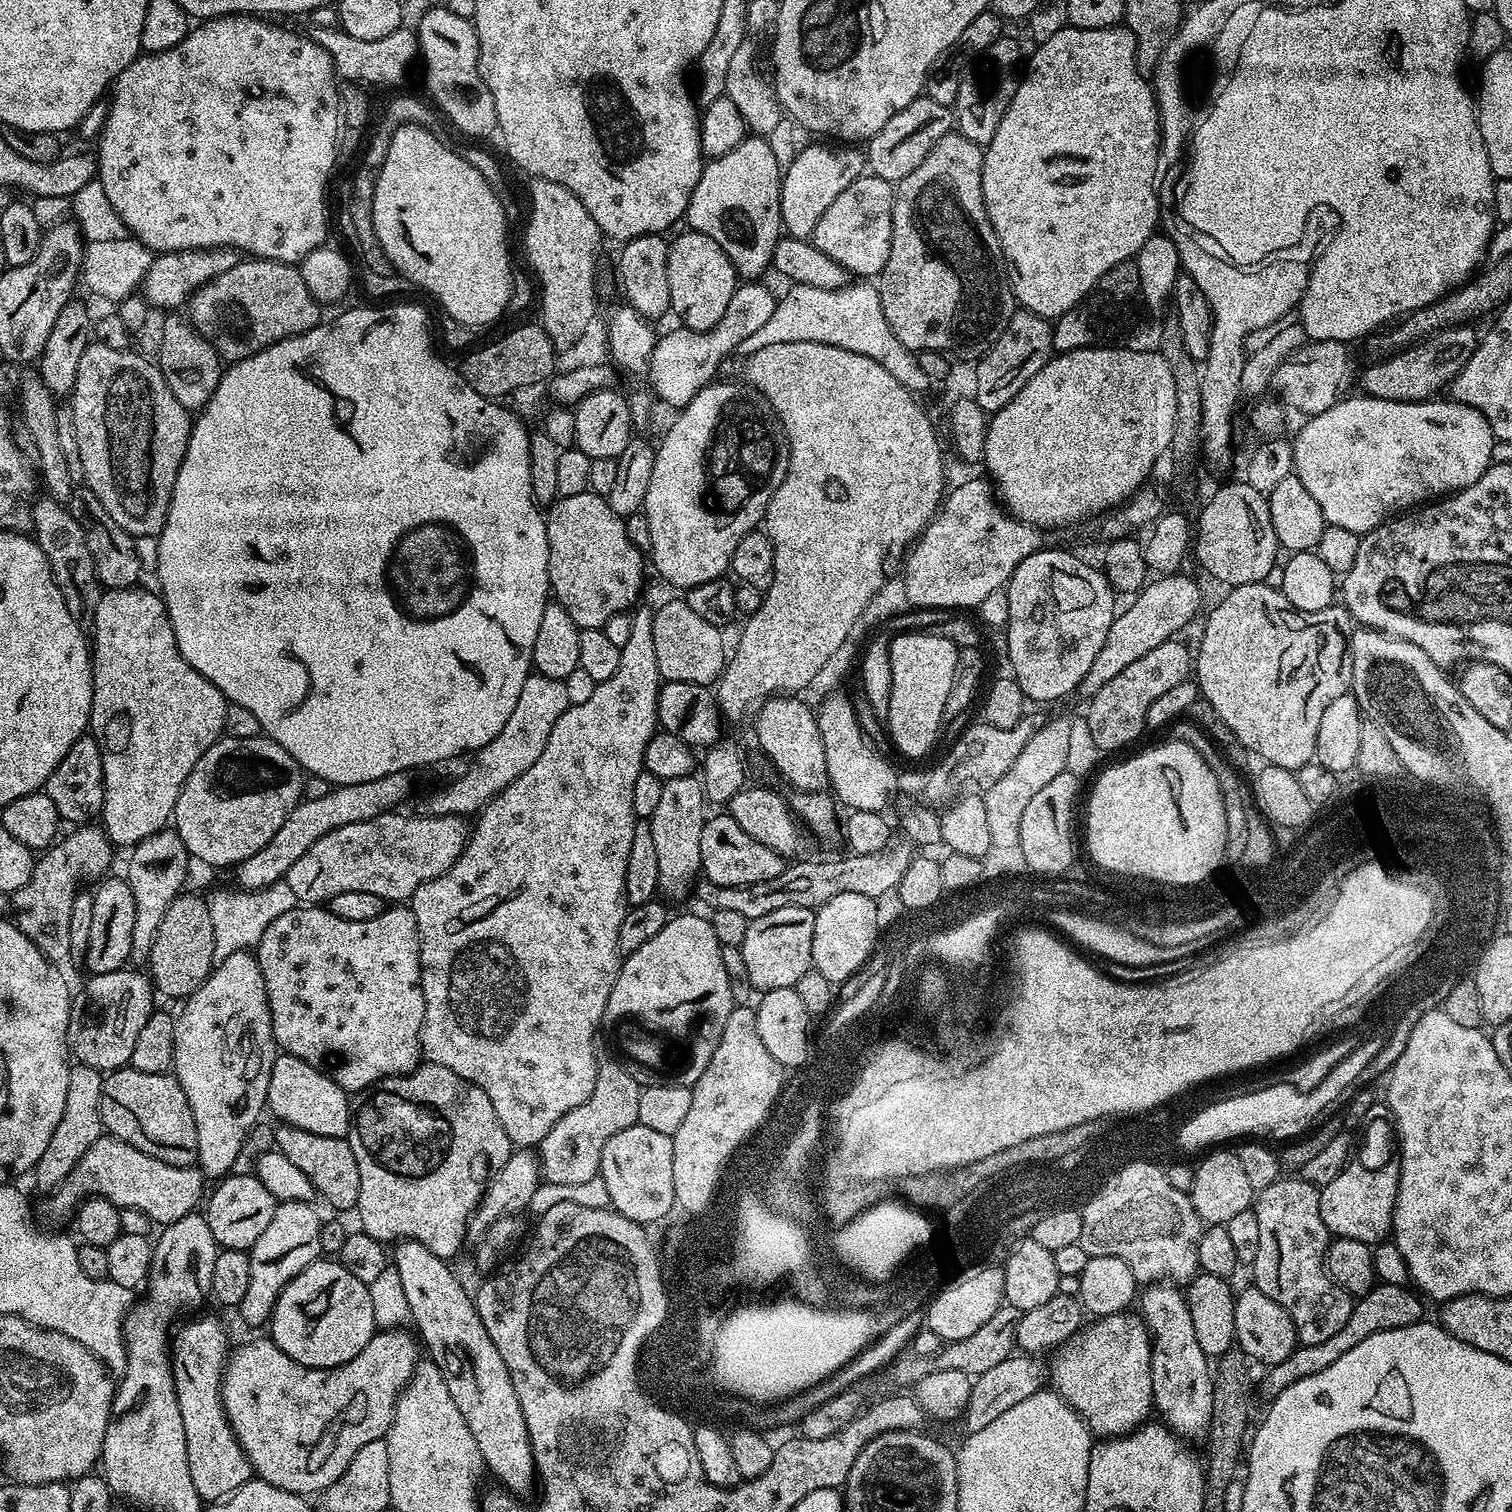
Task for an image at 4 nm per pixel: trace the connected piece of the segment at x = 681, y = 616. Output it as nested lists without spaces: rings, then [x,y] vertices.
[[[687,599],[670,600],[653,613],[654,650],[663,681],[690,682],[696,685],[713,685],[724,670],[727,651],[724,652],[723,631],[703,621],[690,609]]]

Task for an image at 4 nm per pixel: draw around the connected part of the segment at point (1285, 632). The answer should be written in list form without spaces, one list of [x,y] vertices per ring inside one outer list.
[[[1265,582],[1259,584],[1238,584],[1227,589],[1228,592],[1212,608],[1208,621],[1204,624],[1204,633],[1200,636],[1200,649],[1194,652],[1194,679],[1198,685],[1199,695],[1202,700],[1212,707],[1212,712],[1232,731],[1232,736],[1244,748],[1257,752],[1261,761],[1297,770],[1314,760],[1316,754],[1316,743],[1318,742],[1318,722],[1322,722],[1322,713],[1326,706],[1334,702],[1343,692],[1349,691],[1352,678],[1352,669],[1348,667],[1348,641],[1346,635],[1354,628],[1354,621],[1348,615],[1347,608],[1343,606],[1331,606],[1314,613],[1306,613],[1298,610],[1290,604],[1283,596],[1279,588],[1271,588]]]

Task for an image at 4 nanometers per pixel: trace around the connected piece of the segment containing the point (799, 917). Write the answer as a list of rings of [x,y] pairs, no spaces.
[[[782,906],[782,910],[770,910],[770,914],[762,914],[762,918],[748,921],[746,938],[740,943],[742,958],[746,958],[746,974],[750,974],[750,982],[754,982],[757,990],[770,988],[795,988],[798,978],[806,974],[812,967],[812,947],[814,946],[815,911],[802,906]]]

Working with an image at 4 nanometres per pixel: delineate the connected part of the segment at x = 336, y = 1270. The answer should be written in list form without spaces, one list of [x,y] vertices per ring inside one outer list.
[[[336,1258],[316,1260],[284,1287],[272,1311],[271,1328],[271,1340],[283,1352],[290,1354],[294,1362],[307,1368],[337,1368],[350,1362],[350,1358],[357,1356],[378,1331],[368,1285],[354,1278],[354,1274],[350,1274],[350,1270],[346,1270],[346,1266]]]

